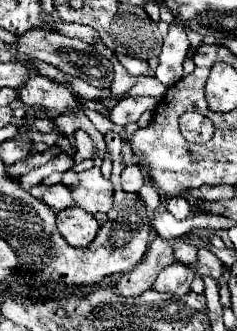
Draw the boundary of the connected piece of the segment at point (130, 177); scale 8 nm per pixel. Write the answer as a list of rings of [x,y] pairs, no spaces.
[[[132,165],[132,167],[126,167],[122,171],[122,189],[124,191],[140,191],[140,187],[144,185],[144,171],[142,171],[142,165]]]

